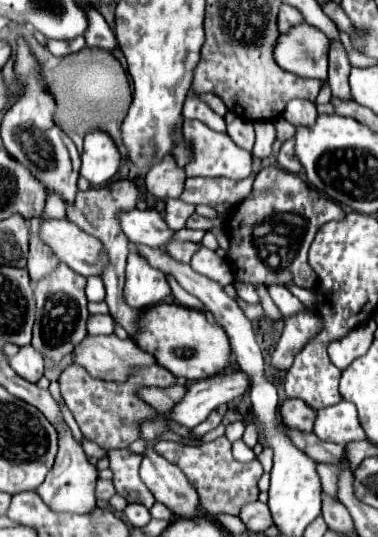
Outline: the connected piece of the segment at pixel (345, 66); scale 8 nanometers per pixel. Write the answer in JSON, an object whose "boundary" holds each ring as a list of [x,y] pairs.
{"boundary":[[[340,42],[330,44],[330,74],[328,74],[328,84],[332,88],[332,96],[342,100],[342,102],[352,100],[350,86],[348,86],[350,68],[352,66],[348,62],[348,56],[346,56],[342,44]]]}

